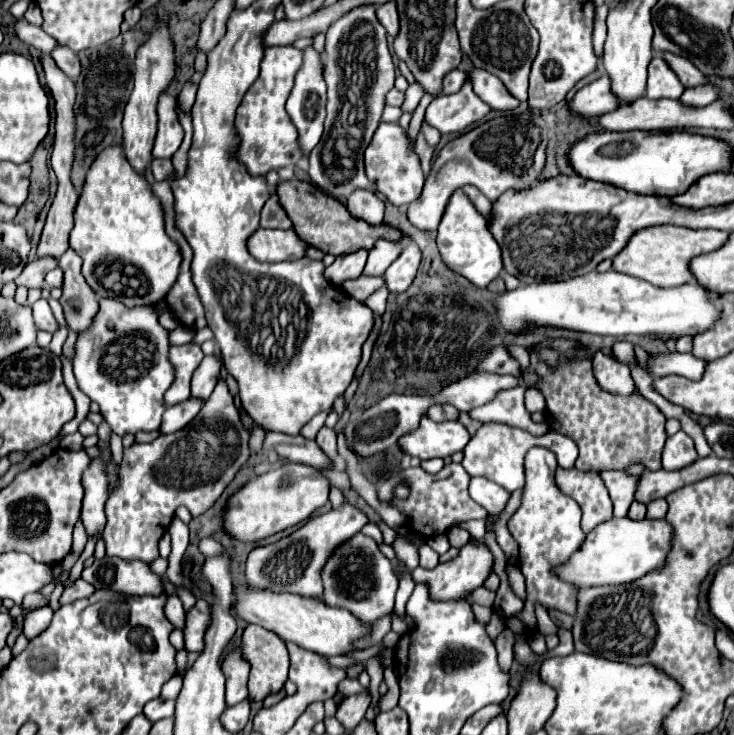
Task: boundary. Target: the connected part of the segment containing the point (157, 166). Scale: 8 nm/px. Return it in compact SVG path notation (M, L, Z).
M152 160L152 174L154 178L160 182L160 180L166 180L172 172L172 162L170 160Z

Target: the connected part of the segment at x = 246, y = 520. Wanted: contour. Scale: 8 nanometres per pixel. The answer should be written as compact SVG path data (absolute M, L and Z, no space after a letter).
M284 464L250 480L228 500L224 526L238 540L256 542L306 520L314 510L322 508L328 498L330 480L320 470L306 464Z

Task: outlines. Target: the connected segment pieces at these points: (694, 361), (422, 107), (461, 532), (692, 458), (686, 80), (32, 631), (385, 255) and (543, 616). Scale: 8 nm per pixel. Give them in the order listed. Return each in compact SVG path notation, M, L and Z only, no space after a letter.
M660 354L650 358L652 376L684 376L690 380L700 380L706 372L706 362L694 354Z
M426 93L421 98L416 110L414 111L414 114L412 115L409 127L406 131L407 136L408 138L410 138L410 140L417 139L417 135L419 133L422 121L424 119L426 108L432 100L433 97Z
M450 528L448 530L448 540L450 540L450 546L454 548L462 548L468 540L470 540L470 534L464 530L464 528Z
M680 430L674 436L670 436L666 440L666 444L664 444L662 468L664 470L686 468L688 464L696 462L696 458L698 458L698 454L696 454L696 448L694 448L692 438Z
M664 52L662 58L666 60L666 64L674 70L674 74L678 76L678 80L680 80L686 88L698 86L698 84L704 84L704 82L706 82L704 74L702 74L686 56L672 54L672 52Z
M44 606L44 608L36 608L32 610L26 618L24 618L24 634L30 640L32 636L38 636L42 628L48 628L50 620L52 620L52 608Z
M380 238L376 242L376 246L370 250L364 274L366 276L382 276L384 270L400 256L400 252L402 252L402 242L400 240L392 242L392 240Z
M537 604L535 608L538 631L544 636L555 634L558 631L557 625L551 620L548 611L541 605Z

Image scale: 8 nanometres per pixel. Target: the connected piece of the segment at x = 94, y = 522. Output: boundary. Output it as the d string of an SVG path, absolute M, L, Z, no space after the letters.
M106 420L98 426L98 450L100 456L90 462L86 472L82 474L84 500L82 500L82 522L88 538L100 536L104 530L104 504L108 500L108 464L112 462L110 452L110 434L112 428Z

